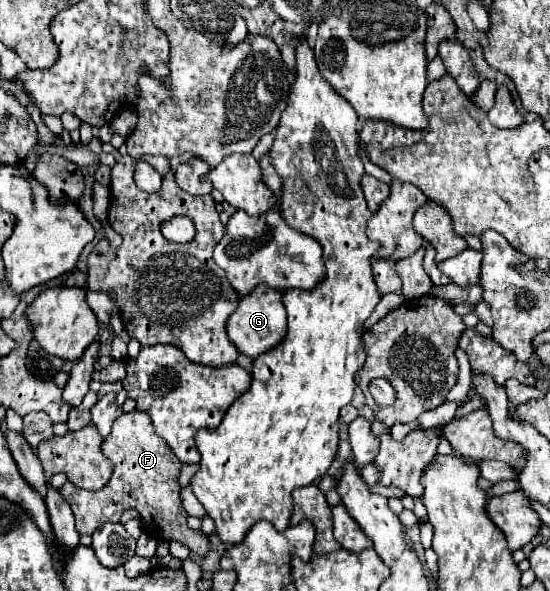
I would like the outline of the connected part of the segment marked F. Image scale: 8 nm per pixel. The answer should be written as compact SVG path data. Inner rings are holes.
M134 410L130 414L120 414L112 426L112 432L102 442L102 452L108 460L114 464L112 478L108 486L104 486L98 492L88 492L72 486L72 482L66 482L60 488L60 494L70 504L74 518L76 518L76 530L80 534L94 534L100 524L104 522L120 522L120 516L128 508L136 508L142 516L144 528L148 530L152 524L152 536L158 540L180 540L184 542L194 554L206 554L210 550L208 536L200 530L192 530L186 524L188 512L184 510L180 502L180 460L172 454L170 446L154 432L152 420L146 412Z

